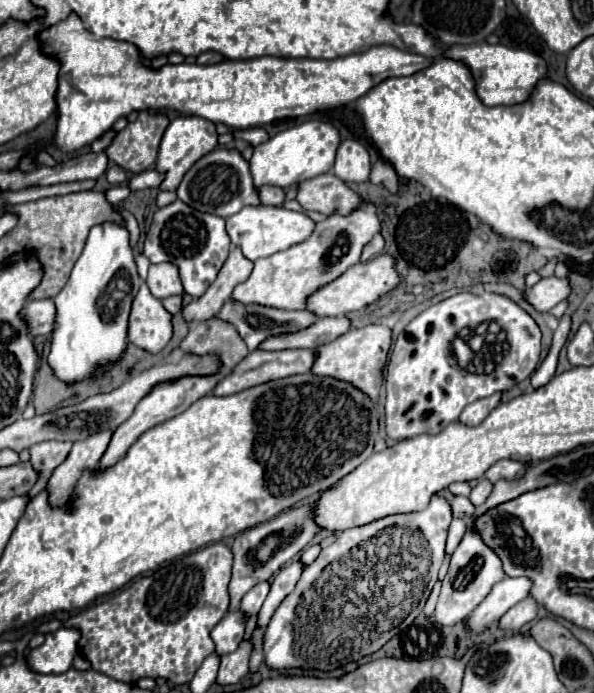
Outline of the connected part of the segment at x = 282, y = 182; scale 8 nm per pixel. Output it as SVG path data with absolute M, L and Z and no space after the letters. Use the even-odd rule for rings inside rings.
M305 121L301 125L295 125L291 129L285 129L271 137L269 141L255 147L253 157L249 161L251 165L251 177L255 189L263 185L271 187L291 187L299 185L301 181L307 181L311 177L317 177L321 173L331 171L335 161L335 151L339 147L339 131L325 123L325 121Z

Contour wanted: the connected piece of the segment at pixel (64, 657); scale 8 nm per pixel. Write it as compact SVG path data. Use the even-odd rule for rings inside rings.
M61 627L53 633L47 633L43 645L31 649L31 653L27 655L29 669L43 675L65 673L71 667L73 657L77 653L77 641L79 631L75 629Z

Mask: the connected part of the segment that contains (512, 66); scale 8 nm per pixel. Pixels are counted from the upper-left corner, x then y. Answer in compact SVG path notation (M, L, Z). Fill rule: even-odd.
M477 43L467 47L453 45L447 49L447 55L465 61L471 67L473 77L477 81L477 95L487 105L511 105L525 101L535 89L535 83L543 79L547 71L547 65L539 55L523 49L511 49L505 45L489 45L489 43Z

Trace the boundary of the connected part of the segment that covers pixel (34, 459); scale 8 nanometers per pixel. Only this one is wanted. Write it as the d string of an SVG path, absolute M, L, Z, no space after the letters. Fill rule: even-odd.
M43 441L43 443L31 445L29 451L31 451L31 463L41 475L39 483L27 493L27 497L33 499L39 491L43 491L51 471L69 455L71 443L67 443L67 441Z

